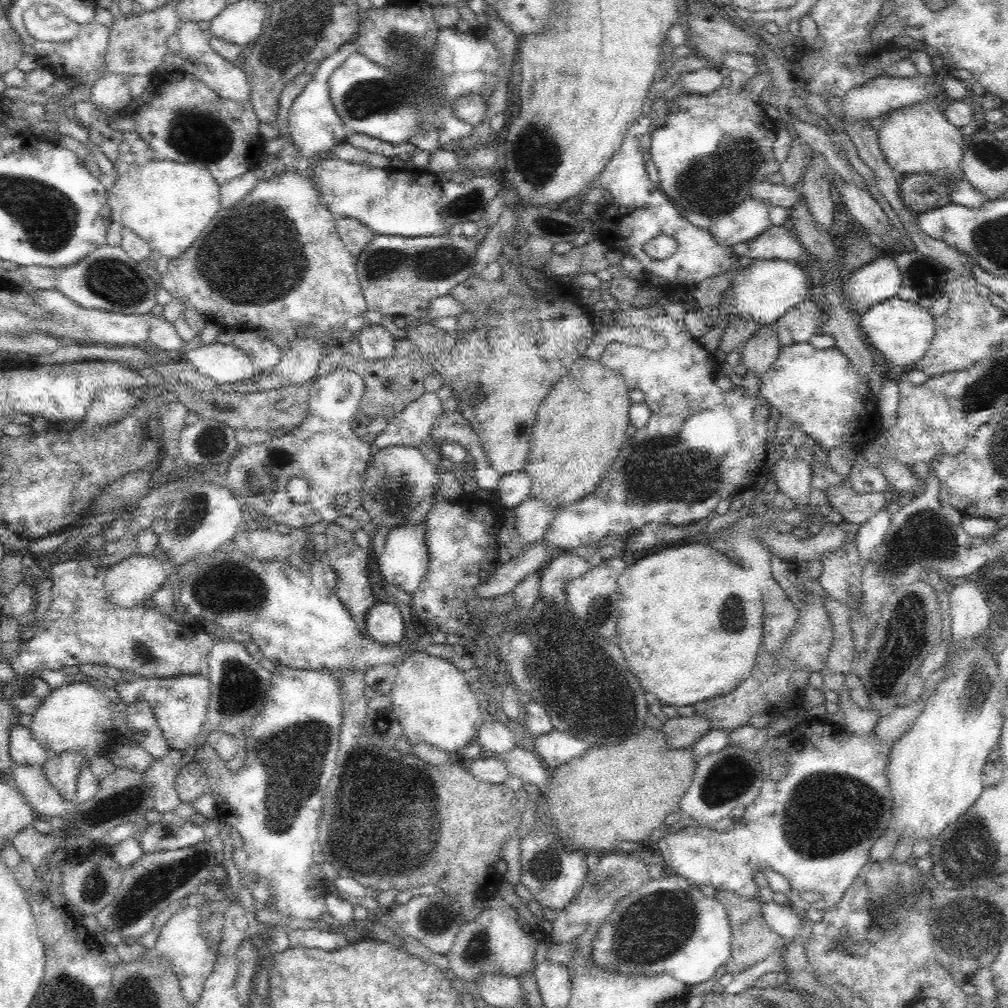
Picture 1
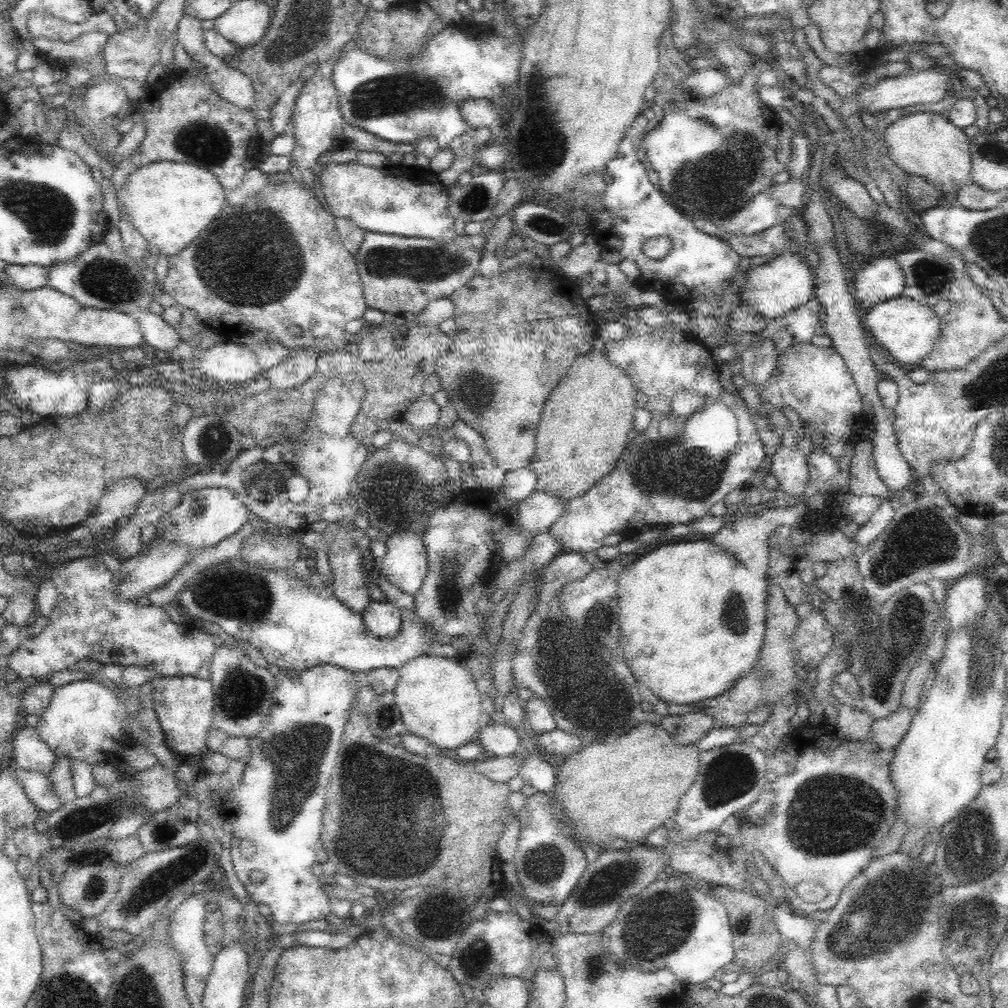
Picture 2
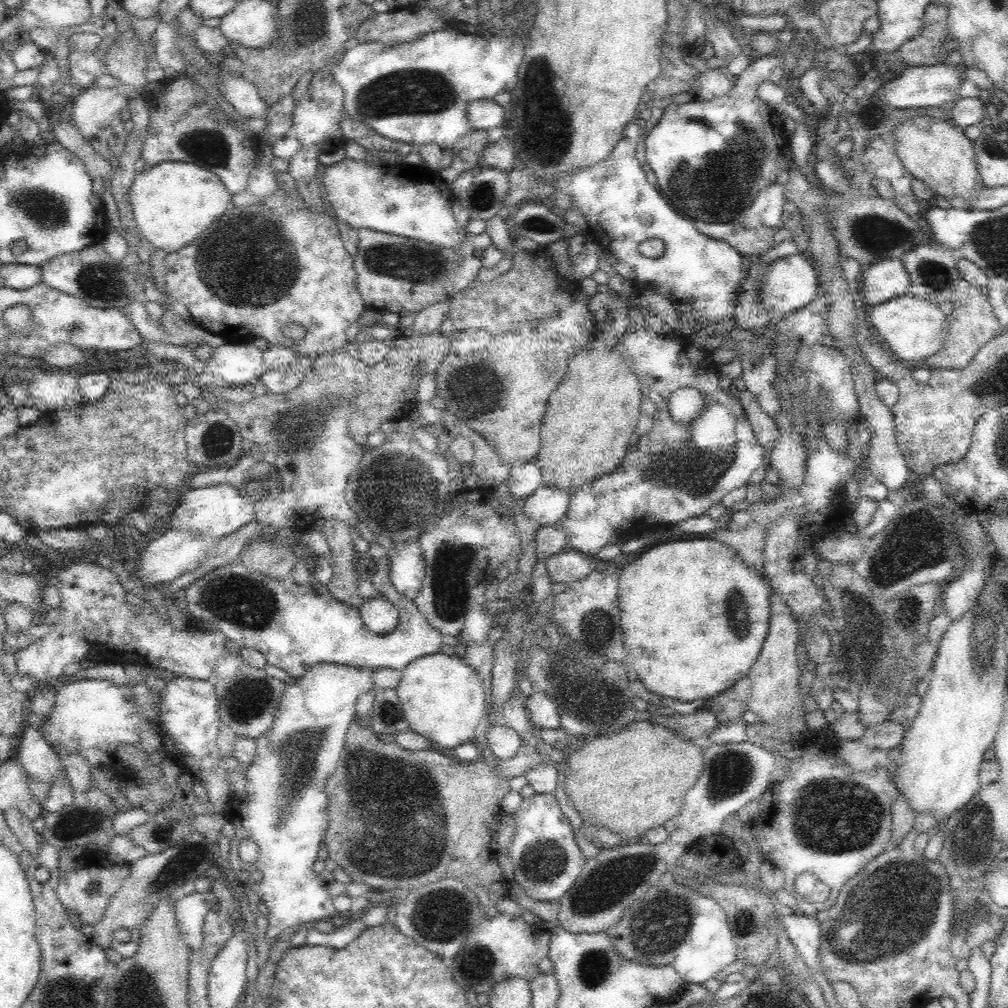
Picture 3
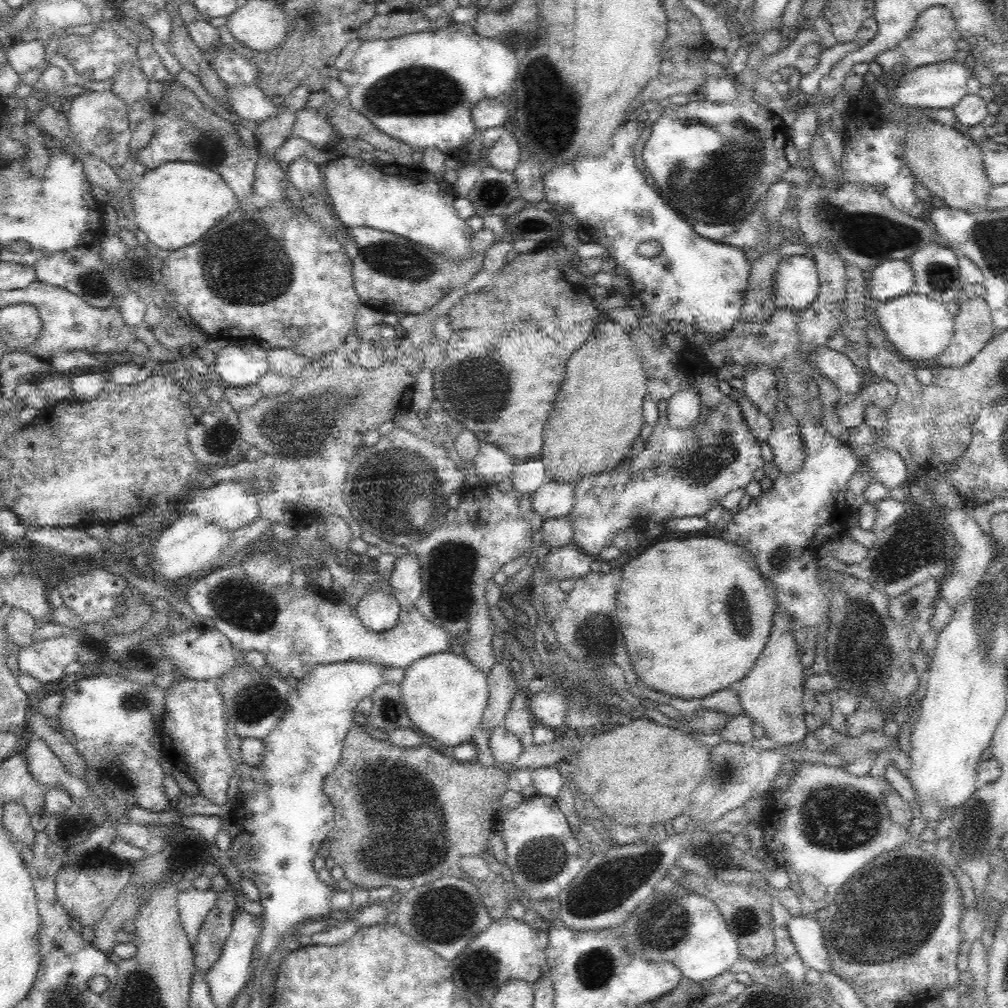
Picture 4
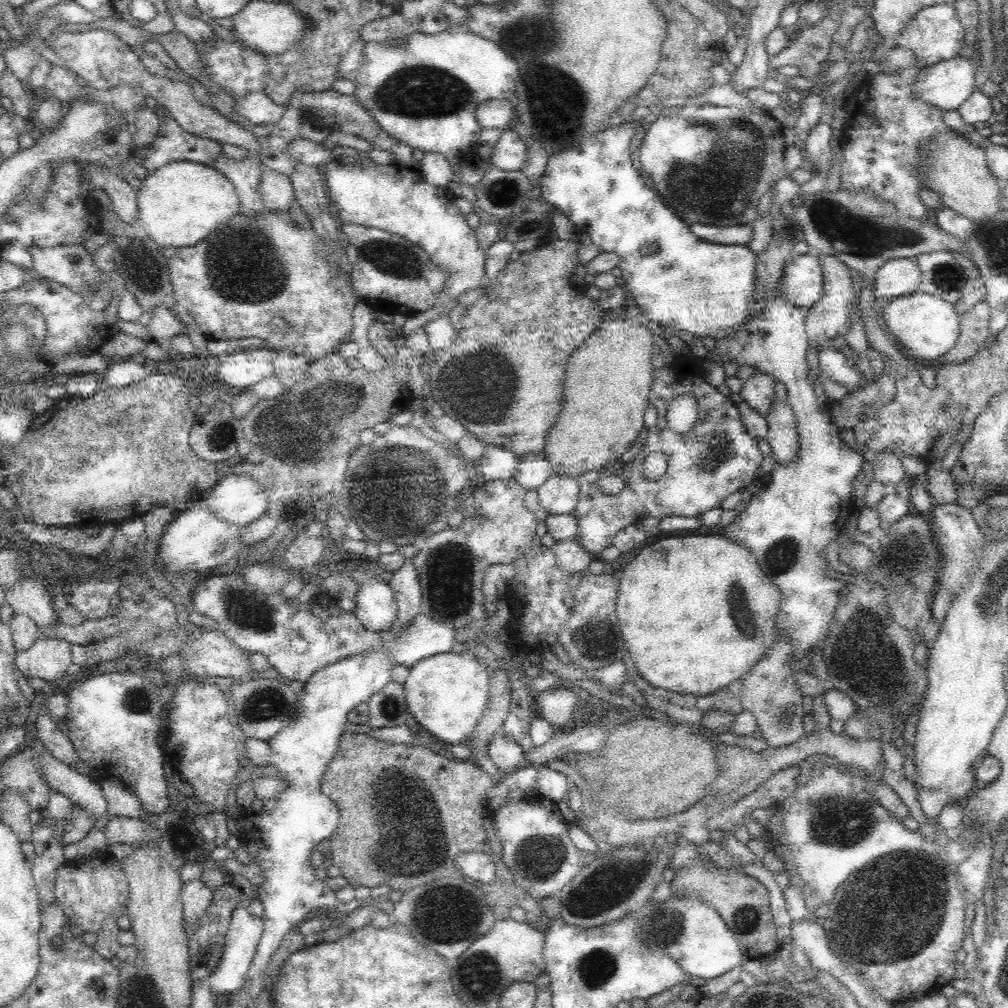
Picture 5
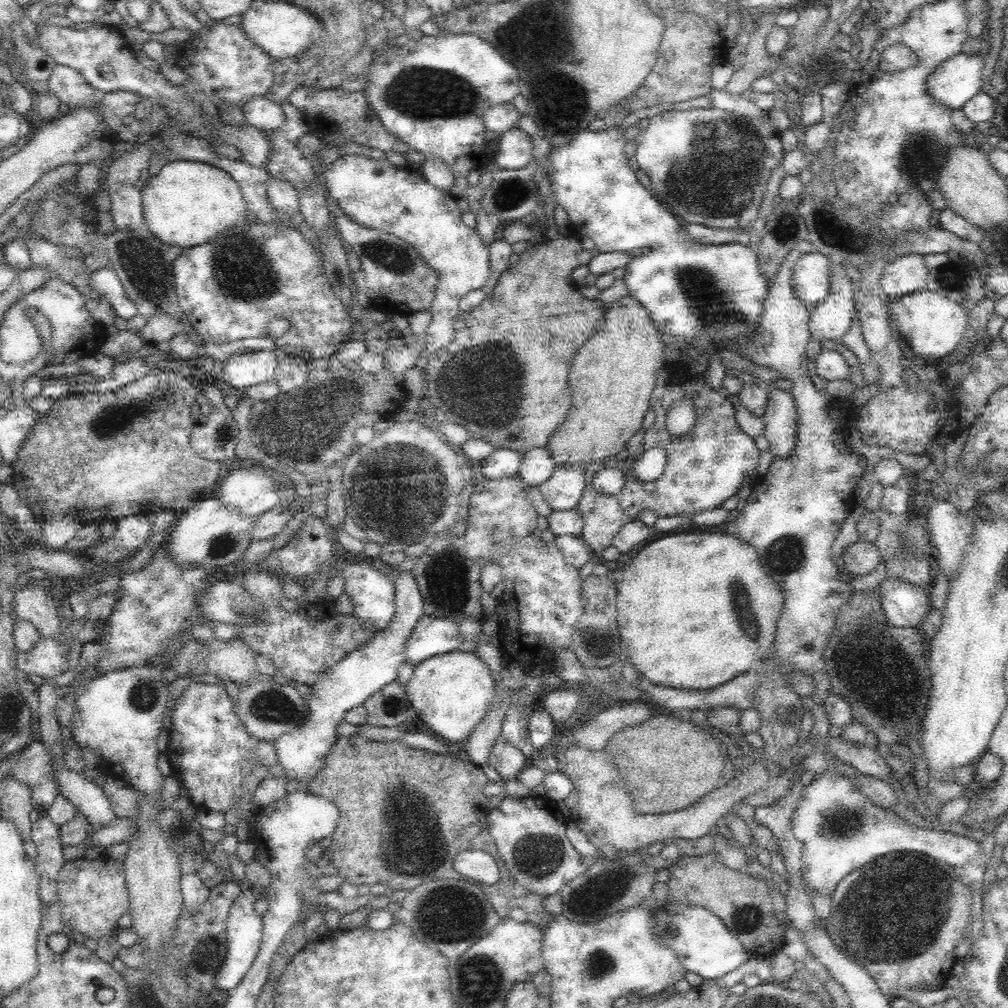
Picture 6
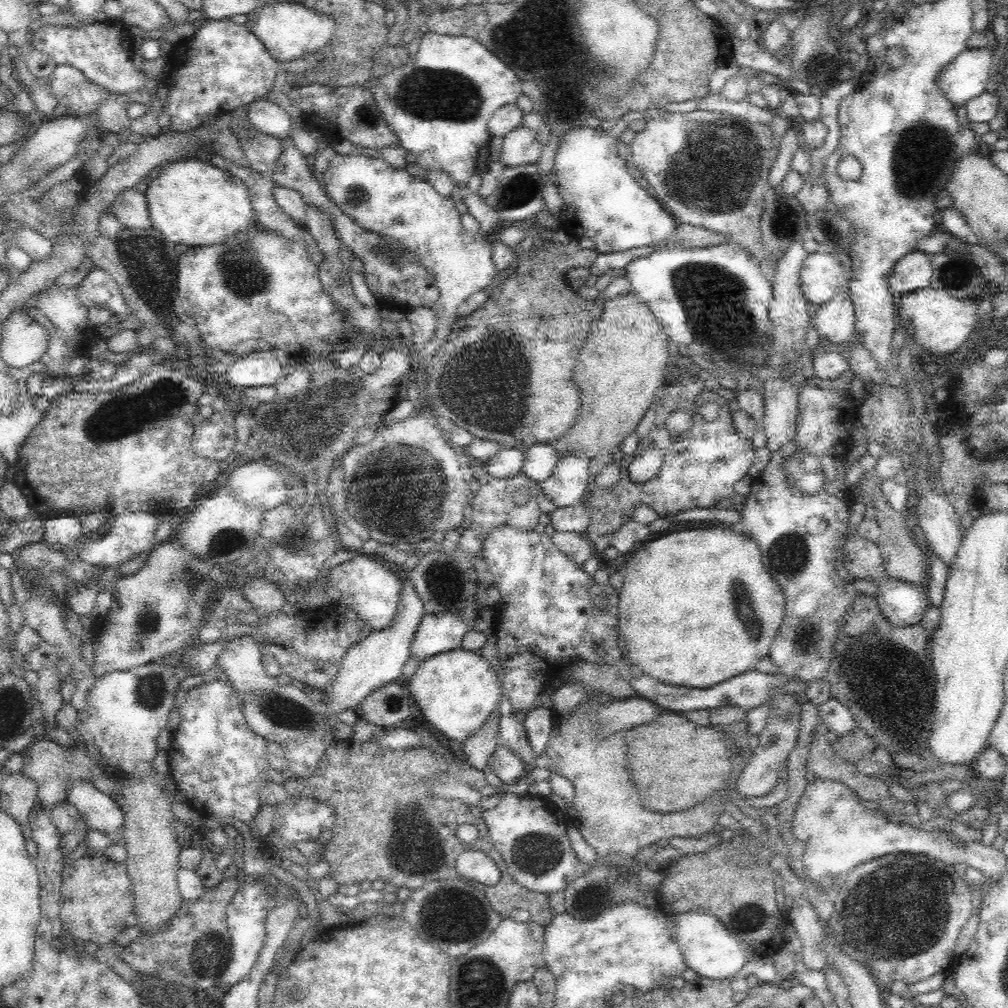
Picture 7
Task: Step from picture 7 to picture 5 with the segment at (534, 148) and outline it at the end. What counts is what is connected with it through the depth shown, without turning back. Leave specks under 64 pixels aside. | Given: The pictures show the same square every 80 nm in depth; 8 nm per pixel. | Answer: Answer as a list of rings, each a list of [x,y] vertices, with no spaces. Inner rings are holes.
[[[506,128],[491,152],[491,166],[506,172],[520,171],[526,160],[526,143],[512,129]]]

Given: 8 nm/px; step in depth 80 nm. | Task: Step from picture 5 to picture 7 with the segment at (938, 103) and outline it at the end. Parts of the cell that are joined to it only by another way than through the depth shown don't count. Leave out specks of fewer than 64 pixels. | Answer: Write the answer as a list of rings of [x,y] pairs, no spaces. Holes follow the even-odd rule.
[[[990,46],[964,50],[940,72],[936,85],[941,94],[956,108],[977,98],[986,91],[988,79],[993,78],[998,56]]]

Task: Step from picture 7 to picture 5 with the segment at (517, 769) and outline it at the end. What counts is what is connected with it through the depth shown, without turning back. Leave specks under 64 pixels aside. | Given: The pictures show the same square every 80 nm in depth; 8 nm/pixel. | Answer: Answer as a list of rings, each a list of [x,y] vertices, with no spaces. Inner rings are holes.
[[[494,734],[488,743],[488,756],[499,772],[509,773],[523,766],[523,748],[507,734]]]

